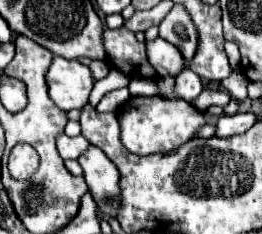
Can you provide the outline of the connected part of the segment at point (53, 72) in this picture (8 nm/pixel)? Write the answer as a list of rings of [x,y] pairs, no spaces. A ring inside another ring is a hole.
[[[54,56],[46,72],[46,84],[52,102],[60,110],[68,112],[74,108],[82,108],[88,102],[94,78],[90,74],[90,68],[80,64],[78,60]]]

